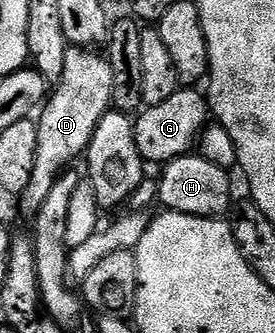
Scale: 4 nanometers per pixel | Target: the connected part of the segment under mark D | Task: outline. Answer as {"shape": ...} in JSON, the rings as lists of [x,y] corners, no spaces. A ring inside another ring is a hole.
{"shape":[[[68,46],[65,69],[37,115],[37,161],[33,165],[33,178],[17,199],[20,209],[28,217],[38,214],[60,175],[74,164],[71,162],[86,156],[87,146],[93,141],[93,133],[97,133],[101,117],[112,110],[112,97],[113,69],[106,54],[89,47]]]}

